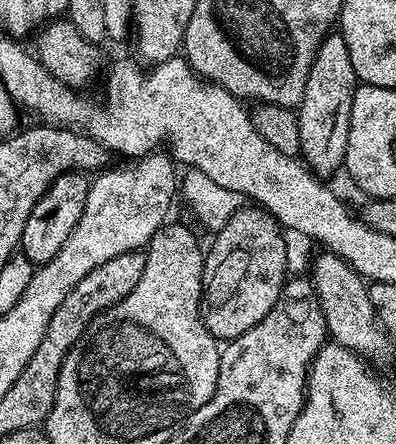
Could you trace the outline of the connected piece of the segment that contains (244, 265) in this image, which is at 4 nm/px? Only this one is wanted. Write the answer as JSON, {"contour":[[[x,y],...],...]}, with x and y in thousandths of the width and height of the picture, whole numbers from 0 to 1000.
{"contour":[[[624,462],[606,468],[606,473],[591,477],[578,489],[578,495],[561,507],[556,520],[543,523],[533,532],[535,559],[523,559],[515,579],[515,635],[510,640],[510,716],[520,741],[538,755],[551,768],[573,768],[578,764],[598,764],[611,750],[621,750],[621,741],[641,741],[641,732],[652,732],[662,723],[662,714],[672,714],[672,705],[682,705],[682,696],[692,696],[692,687],[702,678],[702,669],[712,660],[722,635],[722,622],[730,617],[722,583],[722,543],[717,541],[717,523],[697,491],[684,484],[682,477],[667,473],[654,462]]]}

